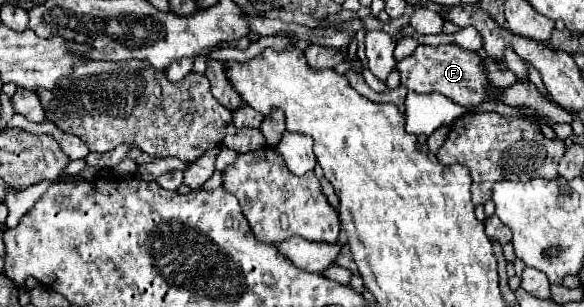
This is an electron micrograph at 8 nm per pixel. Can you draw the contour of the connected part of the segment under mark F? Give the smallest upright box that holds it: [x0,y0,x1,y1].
[397,44,493,108]

